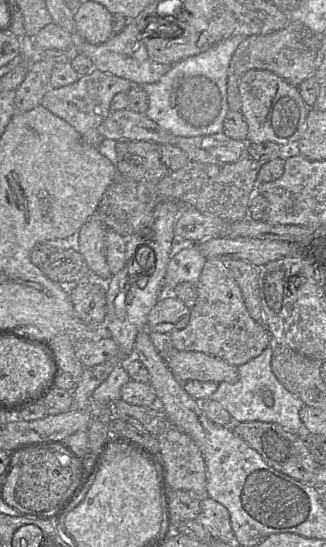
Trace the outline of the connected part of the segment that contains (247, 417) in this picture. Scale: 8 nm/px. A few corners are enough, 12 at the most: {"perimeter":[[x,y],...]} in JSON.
{"perimeter":[[272,347],[207,399],[233,423],[302,432],[304,403],[272,372]]}

